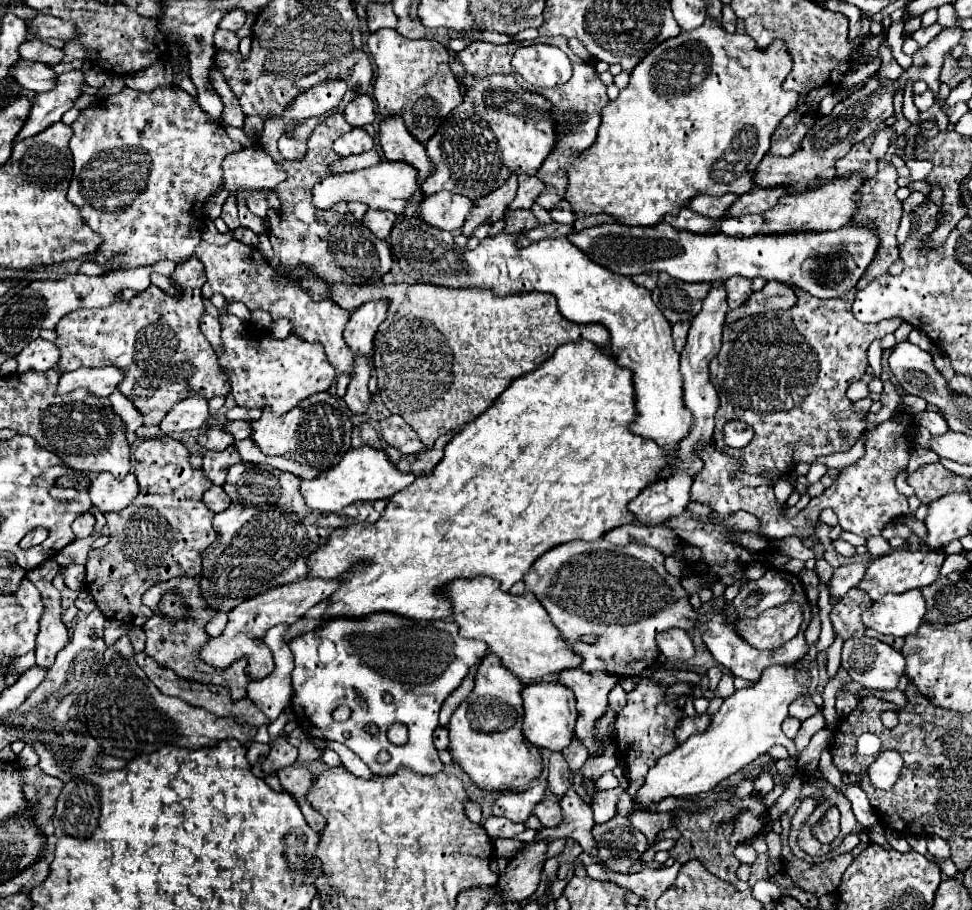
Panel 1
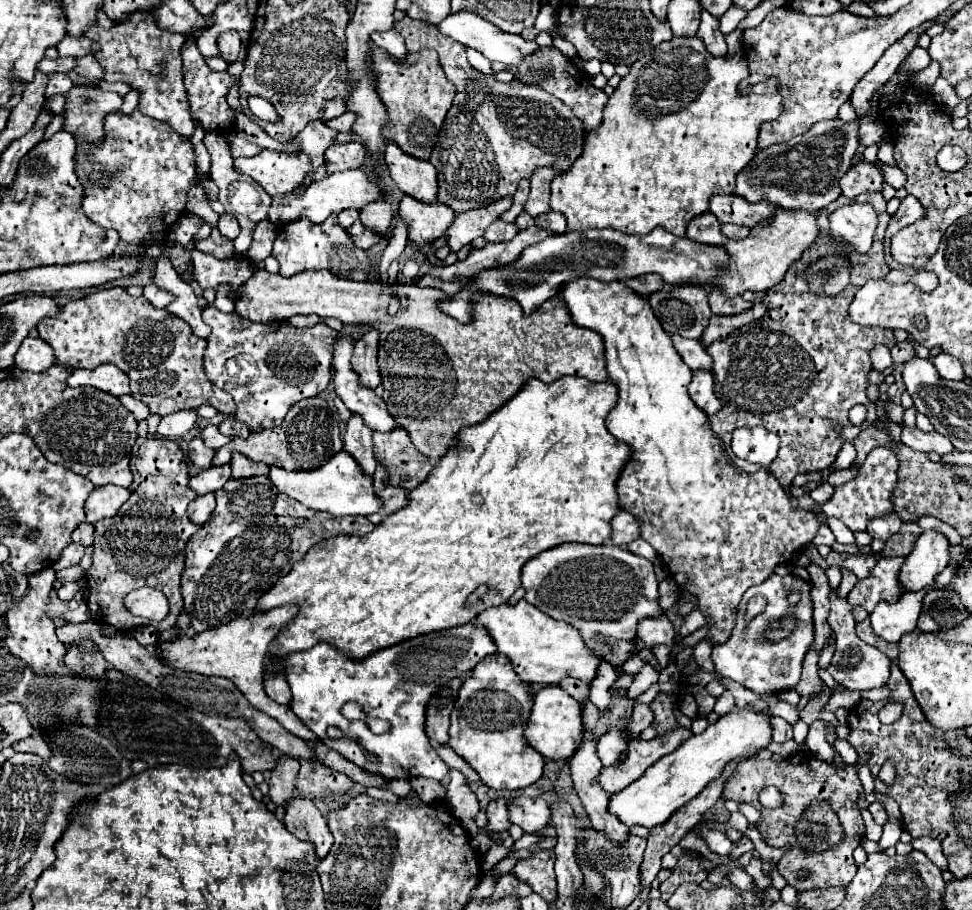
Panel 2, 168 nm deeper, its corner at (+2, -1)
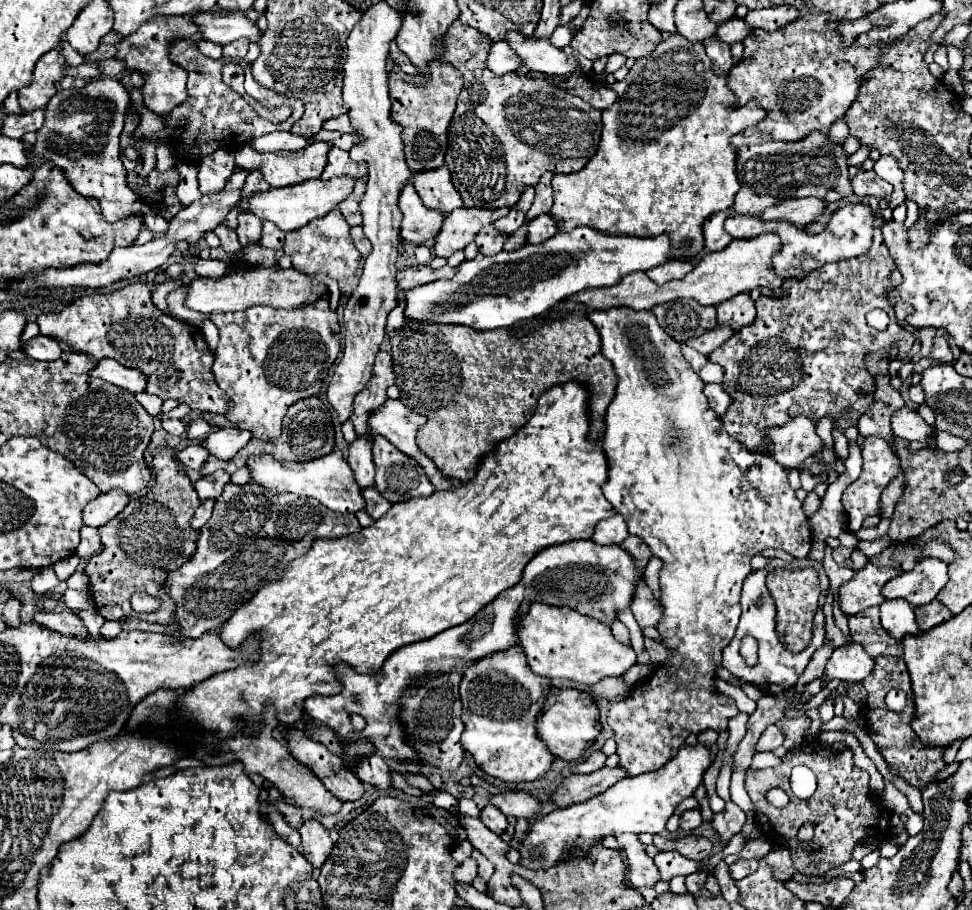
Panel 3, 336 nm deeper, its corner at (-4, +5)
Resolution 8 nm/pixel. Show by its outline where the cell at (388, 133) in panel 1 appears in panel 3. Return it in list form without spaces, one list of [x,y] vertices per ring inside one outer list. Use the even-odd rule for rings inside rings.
[[[447,167],[415,173],[413,185],[415,185],[423,205],[427,205],[429,209],[435,209],[435,211],[447,215],[447,213],[451,213],[451,209],[463,207],[463,201],[451,183],[451,173]]]

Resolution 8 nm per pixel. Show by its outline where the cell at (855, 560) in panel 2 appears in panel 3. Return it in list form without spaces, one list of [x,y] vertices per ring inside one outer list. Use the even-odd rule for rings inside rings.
[[[883,535],[879,539],[871,539],[871,541],[859,541],[859,549],[867,555],[867,557],[873,557],[877,553],[881,553],[883,549],[887,549],[891,545],[891,539],[889,535]]]

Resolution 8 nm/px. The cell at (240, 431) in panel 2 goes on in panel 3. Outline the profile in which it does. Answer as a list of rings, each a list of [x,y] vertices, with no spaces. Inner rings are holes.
[[[227,427],[227,429],[215,429],[213,433],[209,433],[205,437],[205,441],[201,443],[209,455],[219,457],[219,459],[231,459],[243,445],[247,445],[247,441],[253,435],[237,429],[237,427]]]

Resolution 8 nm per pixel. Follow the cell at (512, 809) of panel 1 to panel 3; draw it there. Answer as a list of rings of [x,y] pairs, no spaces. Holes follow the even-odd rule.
[[[487,805],[487,807],[481,811],[479,819],[485,823],[487,829],[491,829],[491,831],[497,833],[497,835],[501,835],[501,833],[507,829],[507,817],[505,817],[499,809],[495,809],[493,805]]]

